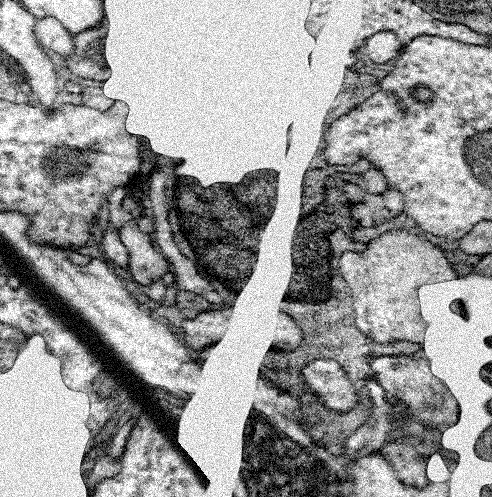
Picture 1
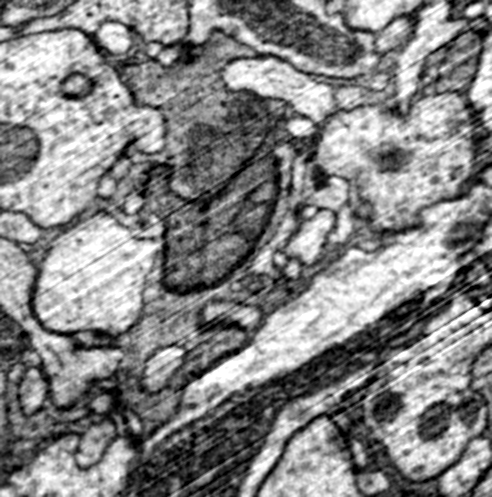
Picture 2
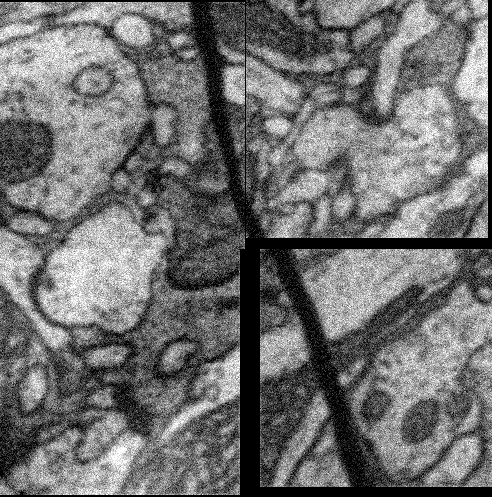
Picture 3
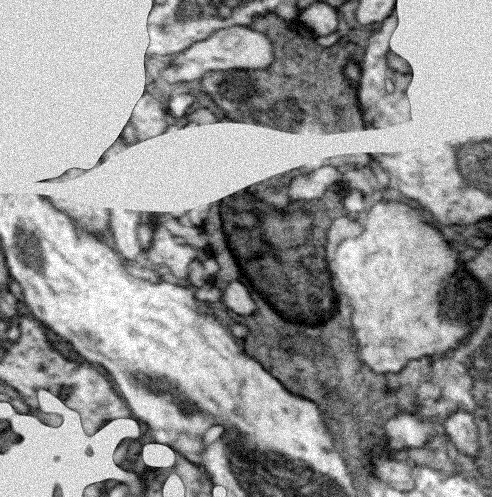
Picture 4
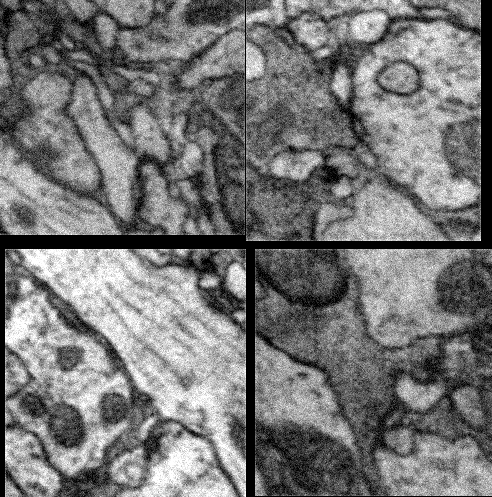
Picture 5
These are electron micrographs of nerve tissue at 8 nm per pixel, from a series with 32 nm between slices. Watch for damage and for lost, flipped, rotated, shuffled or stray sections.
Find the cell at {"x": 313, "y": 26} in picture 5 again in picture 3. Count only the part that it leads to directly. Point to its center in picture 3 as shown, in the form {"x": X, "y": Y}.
{"x": 177, "y": 41}

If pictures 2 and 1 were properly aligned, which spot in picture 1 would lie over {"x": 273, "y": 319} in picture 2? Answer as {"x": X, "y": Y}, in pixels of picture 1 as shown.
{"x": 169, "y": 335}

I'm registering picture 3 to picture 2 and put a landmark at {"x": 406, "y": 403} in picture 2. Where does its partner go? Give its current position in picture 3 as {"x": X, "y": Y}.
{"x": 394, "y": 402}

